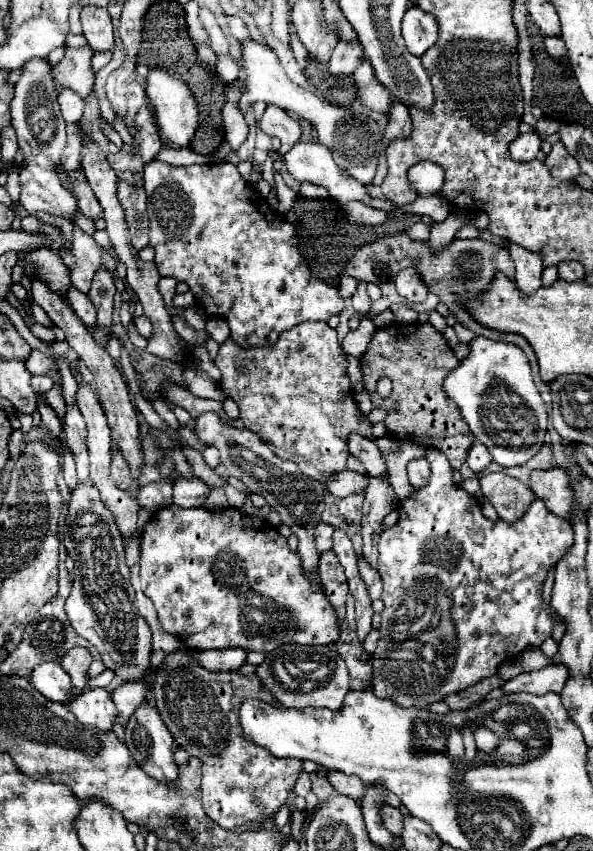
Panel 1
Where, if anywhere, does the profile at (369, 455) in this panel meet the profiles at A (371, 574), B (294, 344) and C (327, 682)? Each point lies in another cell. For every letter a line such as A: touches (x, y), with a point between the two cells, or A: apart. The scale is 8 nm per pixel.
A: apart
B: touches (347, 447)
C: apart

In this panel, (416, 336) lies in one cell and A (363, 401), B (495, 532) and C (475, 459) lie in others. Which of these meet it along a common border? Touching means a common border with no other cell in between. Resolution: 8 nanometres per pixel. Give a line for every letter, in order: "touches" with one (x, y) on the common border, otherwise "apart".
A: touches (370, 396)
B: touches (443, 454)
C: touches (468, 450)

